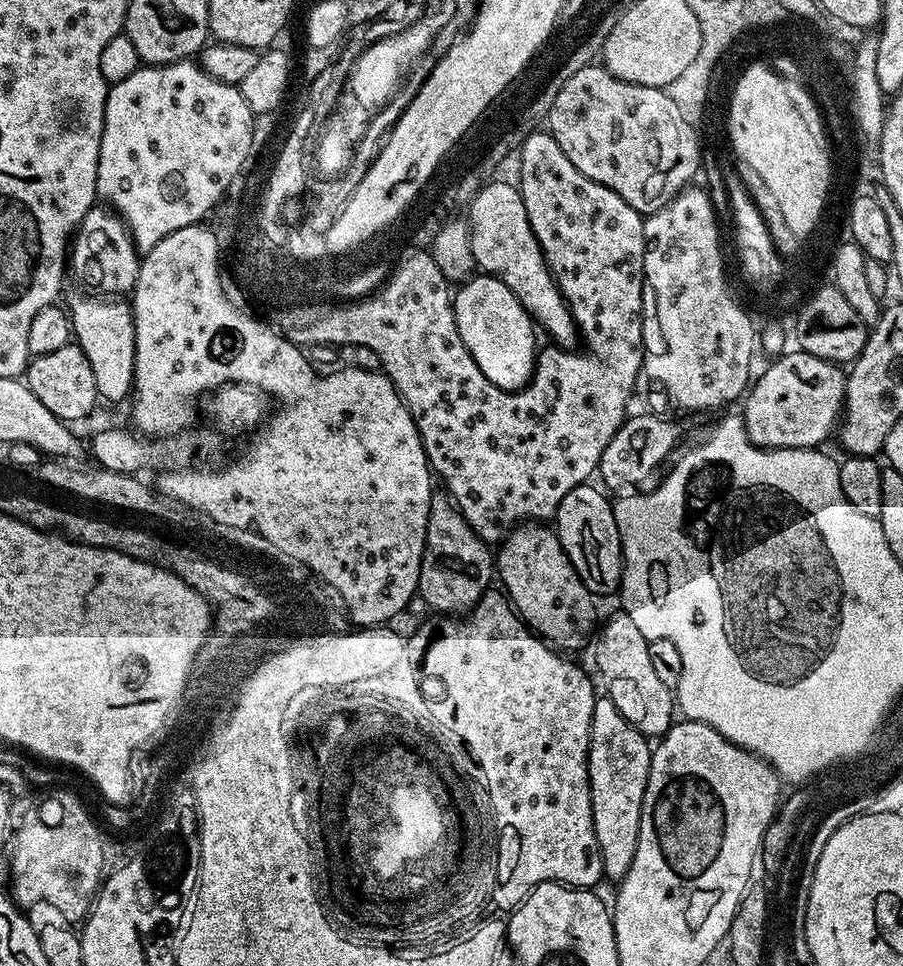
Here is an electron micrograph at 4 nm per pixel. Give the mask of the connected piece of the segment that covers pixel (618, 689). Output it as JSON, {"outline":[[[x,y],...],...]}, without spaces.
{"outline":[[[617,610],[603,624],[604,621],[599,625],[598,631],[595,633],[594,644],[596,640],[596,664],[600,667],[601,674],[608,679],[606,694],[612,699],[614,706],[618,706],[622,718],[626,718],[626,722],[630,722],[630,726],[634,726],[644,737],[659,738],[664,736],[674,723],[672,711],[674,713],[677,711],[678,704],[674,699],[673,689],[668,688],[666,682],[661,682],[654,670],[654,666],[650,666],[648,639],[644,637],[642,630],[638,630],[634,618],[630,618],[630,614],[626,611]]]}

